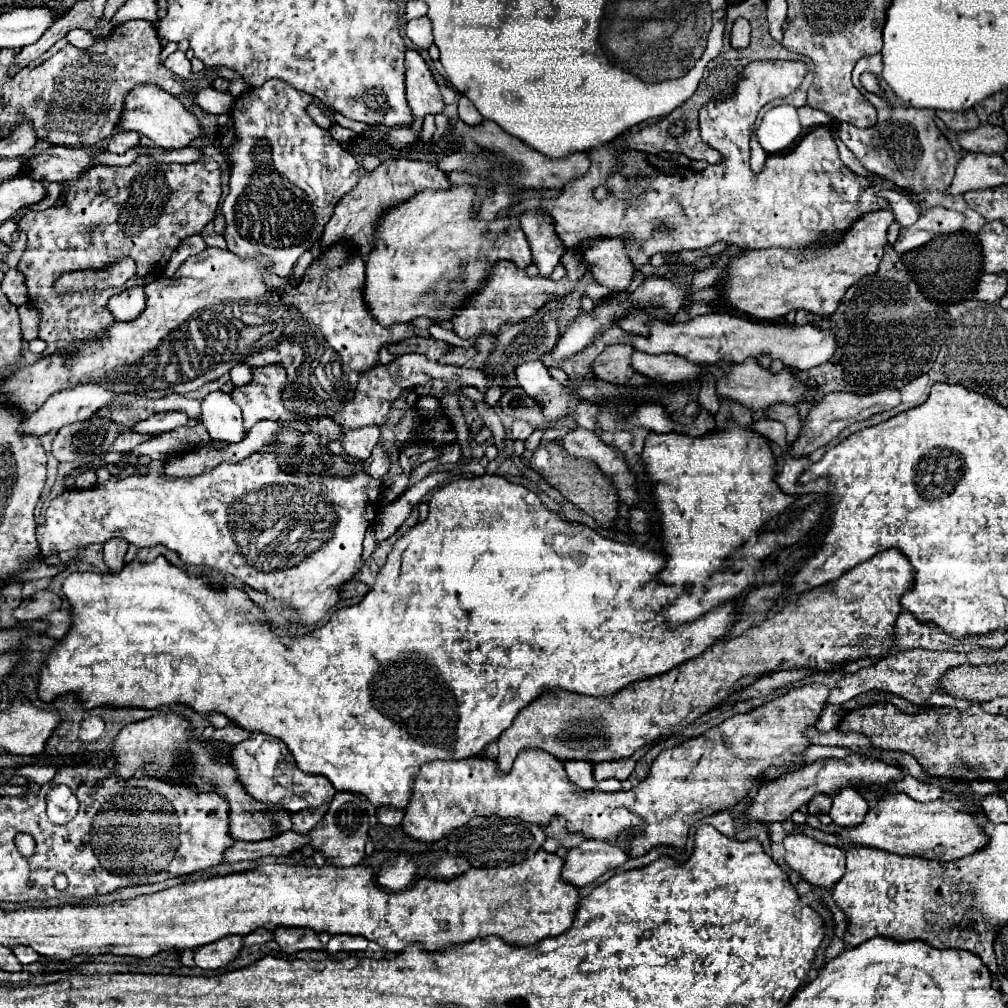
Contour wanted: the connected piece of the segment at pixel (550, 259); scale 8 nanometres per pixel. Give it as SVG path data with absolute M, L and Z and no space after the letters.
M532 210L520 216L520 226L532 250L532 262L538 266L542 276L548 276L566 250L554 232L552 220L544 212Z

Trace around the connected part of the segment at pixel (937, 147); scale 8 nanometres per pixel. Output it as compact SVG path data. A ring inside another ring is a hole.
M880 54L868 56L856 64L854 74L852 74L852 82L872 102L872 106L878 112L878 120L872 128L864 128L864 130L858 130L858 128L842 122L840 132L838 132L840 140L854 152L854 156L860 160L860 164L864 164L864 168L868 168L870 172L876 172L878 176L892 180L896 186L914 192L926 208L942 206L942 208L958 210L962 214L966 214L964 230L978 232L986 224L986 220L976 210L968 208L962 194L960 196L946 194L948 184L952 182L952 176L954 176L954 168L958 164L958 156L950 148L946 136L934 124L934 112L932 110L916 110L916 108L908 108L906 104L900 104L900 100L894 100L894 94L888 86L884 88L884 96L874 96L872 92L864 90L864 86L860 84L860 76L864 72L872 72L876 78L880 78L880 70L882 70ZM940 150L946 150L946 160L942 160L942 162L938 160Z

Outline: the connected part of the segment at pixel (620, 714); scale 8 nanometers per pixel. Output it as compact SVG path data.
M890 548L858 564L856 568L844 572L838 580L832 580L828 584L802 592L794 602L788 602L778 614L772 614L762 624L750 628L748 632L752 634L744 634L732 640L720 640L714 646L706 648L704 654L686 660L684 664L672 668L670 672L652 676L650 680L634 682L610 698L580 696L572 692L542 694L516 716L514 724L508 730L500 734L498 766L500 770L508 772L518 752L524 748L546 750L558 760L604 762L604 760L630 758L636 750L656 742L658 738L684 730L696 718L710 712L714 706L722 704L738 690L754 684L764 674L772 674L776 670L794 670L794 668L836 672L860 658L882 658L894 646L896 618L902 612L900 598L904 596L904 592L908 592L908 588L912 588L914 576L916 574L912 572L912 562L898 548L896 550Z

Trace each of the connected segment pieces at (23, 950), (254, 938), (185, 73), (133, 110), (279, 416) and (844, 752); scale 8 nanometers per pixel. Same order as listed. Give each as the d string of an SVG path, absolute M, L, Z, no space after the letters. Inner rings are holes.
M16 946L16 948L12 948L12 952L14 952L14 956L16 956L22 964L30 964L30 962L40 960L40 956L38 956L32 948L28 948L28 946Z
M258 928L256 932L250 932L244 936L244 946L254 946L254 944L266 944L272 940L272 932L266 928Z
M176 50L174 54L170 54L170 56L166 58L164 66L166 66L168 70L172 70L172 72L174 72L178 78L182 78L182 80L188 80L188 78L192 76L192 72L190 72L190 60L188 60L186 54L180 52L180 50Z
M142 84L132 88L132 92L128 92L116 130L136 130L148 136L156 146L164 150L184 148L190 144L190 140L200 136L200 126L196 116L188 112L176 96L164 92L160 86L154 86L154 84Z
M270 364L270 366L264 366L264 368L252 368L252 382L244 384L244 386L238 386L230 392L232 400L242 406L242 414L244 414L244 428L252 428L258 420L282 420L282 422L302 422L302 428L304 428L304 420L308 420L308 416L300 416L296 412L290 412L286 406L284 406L284 388L286 388L286 372L280 364Z
M809 745L805 750L805 758L808 764L824 758L842 759L851 754L851 750L836 746Z

